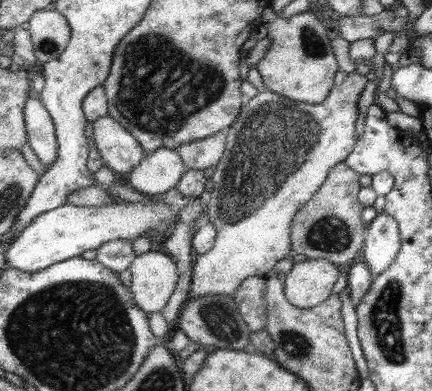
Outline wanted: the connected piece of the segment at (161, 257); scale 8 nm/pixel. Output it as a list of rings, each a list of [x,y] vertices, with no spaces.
[[[164,251],[136,256],[130,266],[131,294],[146,314],[161,312],[179,280],[176,264]]]

